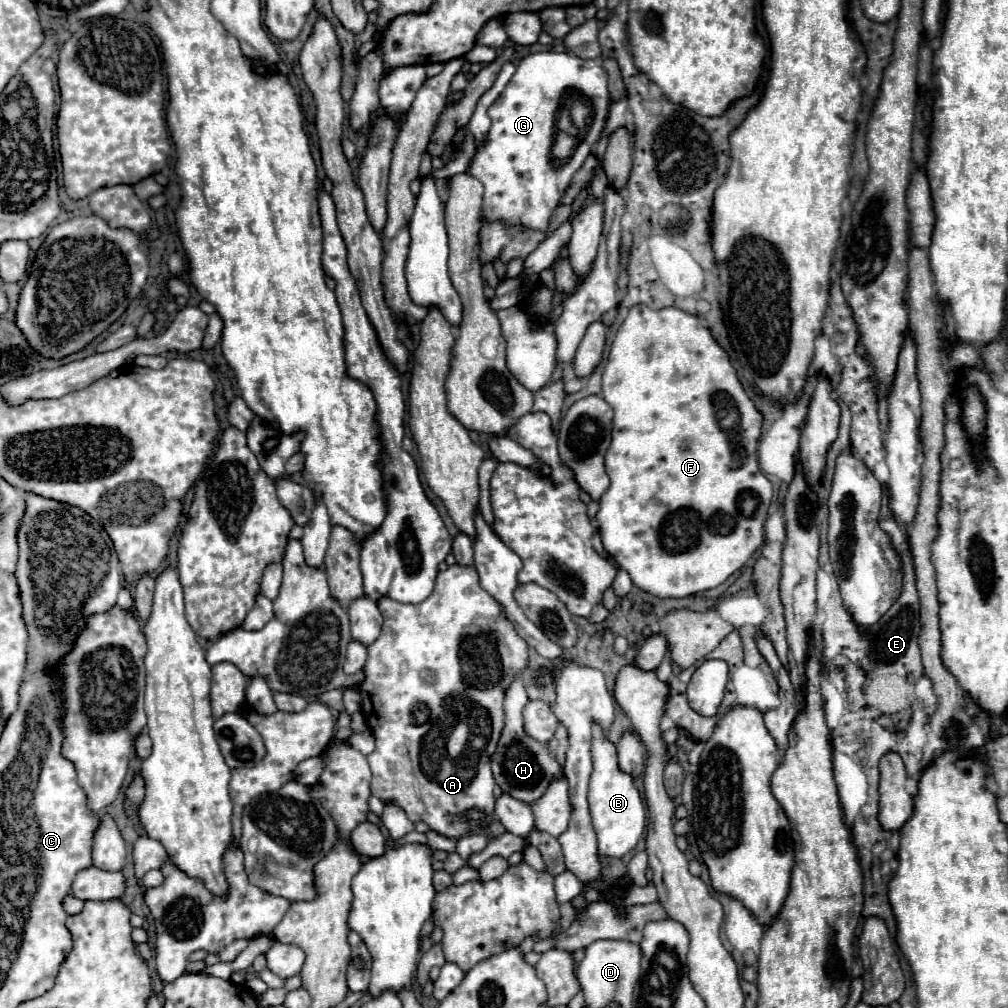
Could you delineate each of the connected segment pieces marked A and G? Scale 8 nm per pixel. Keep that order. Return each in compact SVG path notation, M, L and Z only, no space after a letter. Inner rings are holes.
M451 565L447 571L441 571L437 575L437 581L435 581L435 589L433 593L429 595L429 599L425 599L423 603L419 605L405 605L405 603L397 603L389 597L381 597L377 601L379 605L379 611L385 619L383 623L383 635L373 641L369 645L369 659L367 659L367 665L363 669L365 673L365 679L361 681L359 685L359 693L361 693L361 711L365 715L365 719L369 721L369 727L373 731L373 737L375 737L375 751L367 757L369 761L369 767L371 767L371 773L373 773L373 779L371 779L371 793L375 797L379 797L381 801L387 801L387 799L393 799L405 813L407 817L417 823L417 821L425 821L431 829L435 829L437 833L441 835L447 835L447 837L461 837L461 835L467 835L467 833L473 833L475 829L481 827L481 823L465 823L465 821L457 821L457 815L475 807L475 809L481 809L487 813L487 819L491 819L493 815L493 805L495 805L495 795L493 795L493 789L495 789L495 779L493 779L493 773L491 773L491 755L499 743L499 735L503 731L503 721L505 721L505 709L503 709L503 699L505 699L505 689L509 687L509 683L513 681L513 677L505 679L505 671L513 671L517 675L521 675L525 671L525 667L529 665L529 645L525 643L525 639L521 639L515 631L515 627L509 623L505 611L501 611L501 603L497 603L497 599L493 599L481 585L479 585L479 577L477 577L477 571L473 565L469 567L461 567L461 565Z
M543 51L543 53L531 53L521 63L517 65L515 75L507 83L505 91L499 95L499 99L489 107L489 117L491 117L491 129L485 137L485 141L477 147L475 157L469 165L469 175L479 179L485 185L485 203L483 203L483 217L489 215L489 219L505 219L505 223L521 223L521 227L529 227L531 231L547 231L549 229L549 219L553 217L553 211L561 205L561 199L575 175L577 169L585 163L587 155L591 153L593 145L599 141L601 131L607 121L609 113L609 91L607 91L607 73L601 67L599 59L581 59L573 53L555 53L555 51ZM567 89L577 89L581 91L591 107L593 107L593 123L587 131L587 137L575 147L571 157L563 163L557 165L551 147L555 141L555 121L557 121L557 111L561 97Z

